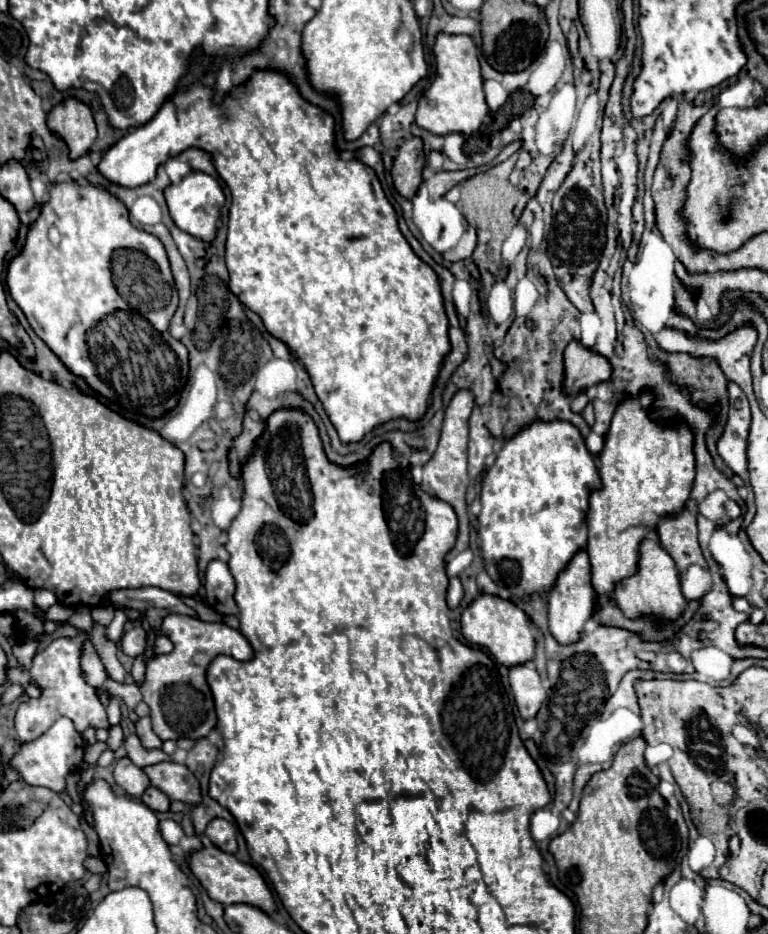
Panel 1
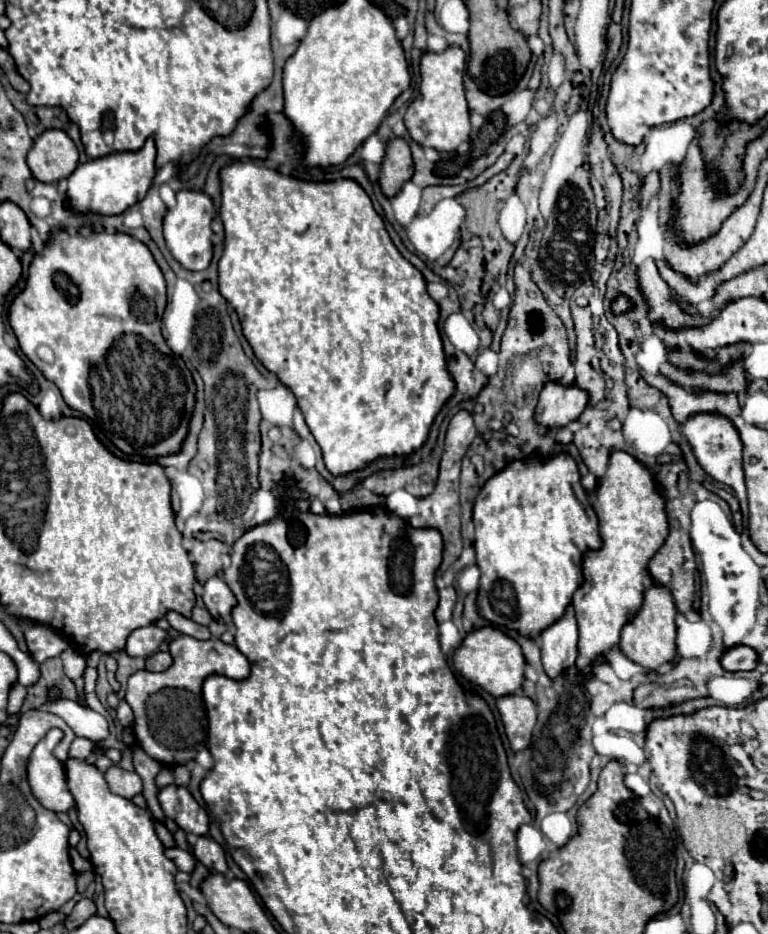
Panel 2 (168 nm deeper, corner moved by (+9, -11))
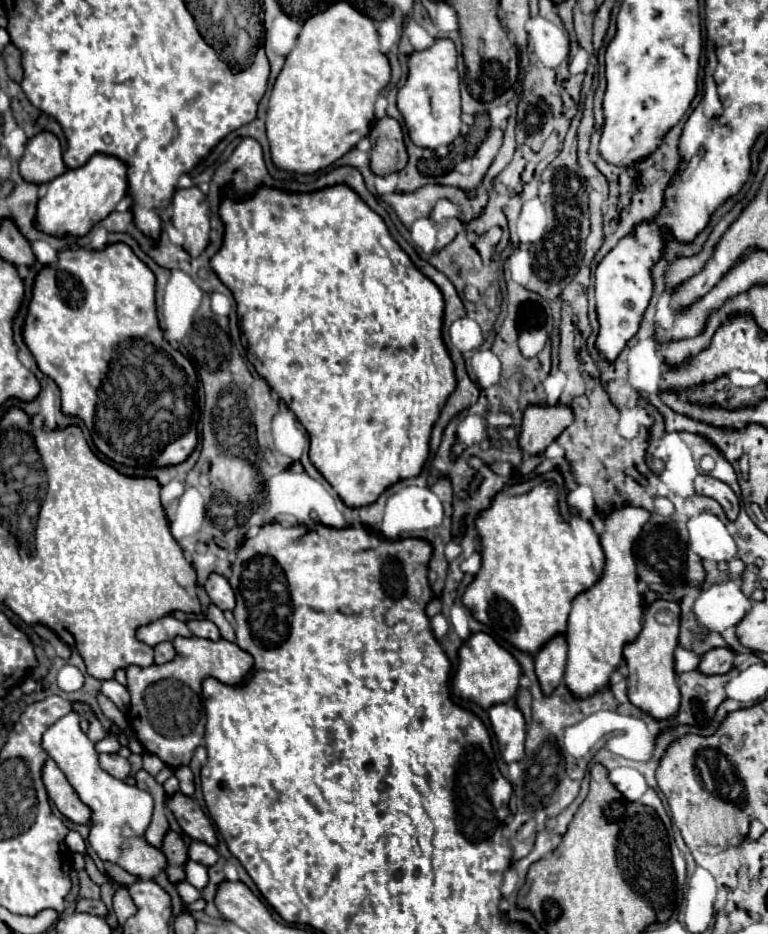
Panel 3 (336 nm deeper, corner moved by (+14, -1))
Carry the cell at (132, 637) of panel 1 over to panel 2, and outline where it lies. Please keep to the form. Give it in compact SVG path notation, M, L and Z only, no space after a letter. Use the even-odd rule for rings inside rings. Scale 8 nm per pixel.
M155 624L145 626L145 628L137 628L135 632L129 634L127 644L125 644L125 652L129 656L147 658L159 650L159 646L165 638L167 638L167 630L161 630Z

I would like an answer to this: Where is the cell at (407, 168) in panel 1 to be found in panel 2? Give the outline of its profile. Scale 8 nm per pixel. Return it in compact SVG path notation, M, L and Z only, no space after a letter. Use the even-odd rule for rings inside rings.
M391 138L387 142L385 158L381 164L379 184L387 198L395 196L399 188L413 176L413 158L409 144L403 138Z

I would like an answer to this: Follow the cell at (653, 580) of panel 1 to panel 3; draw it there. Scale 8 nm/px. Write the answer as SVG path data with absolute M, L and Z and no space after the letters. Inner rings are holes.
M656 598L644 610L642 632L634 642L628 642L624 650L624 662L630 670L628 698L634 706L656 718L670 718L680 704L678 680L674 670L674 648L678 644L678 626L680 626L680 606L676 602Z

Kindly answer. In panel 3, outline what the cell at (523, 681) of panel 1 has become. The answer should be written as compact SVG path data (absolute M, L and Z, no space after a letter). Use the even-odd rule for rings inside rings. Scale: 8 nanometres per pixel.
M514 702L494 704L488 710L492 730L500 742L502 758L510 764L524 756L524 736L526 736L526 720L520 708Z

